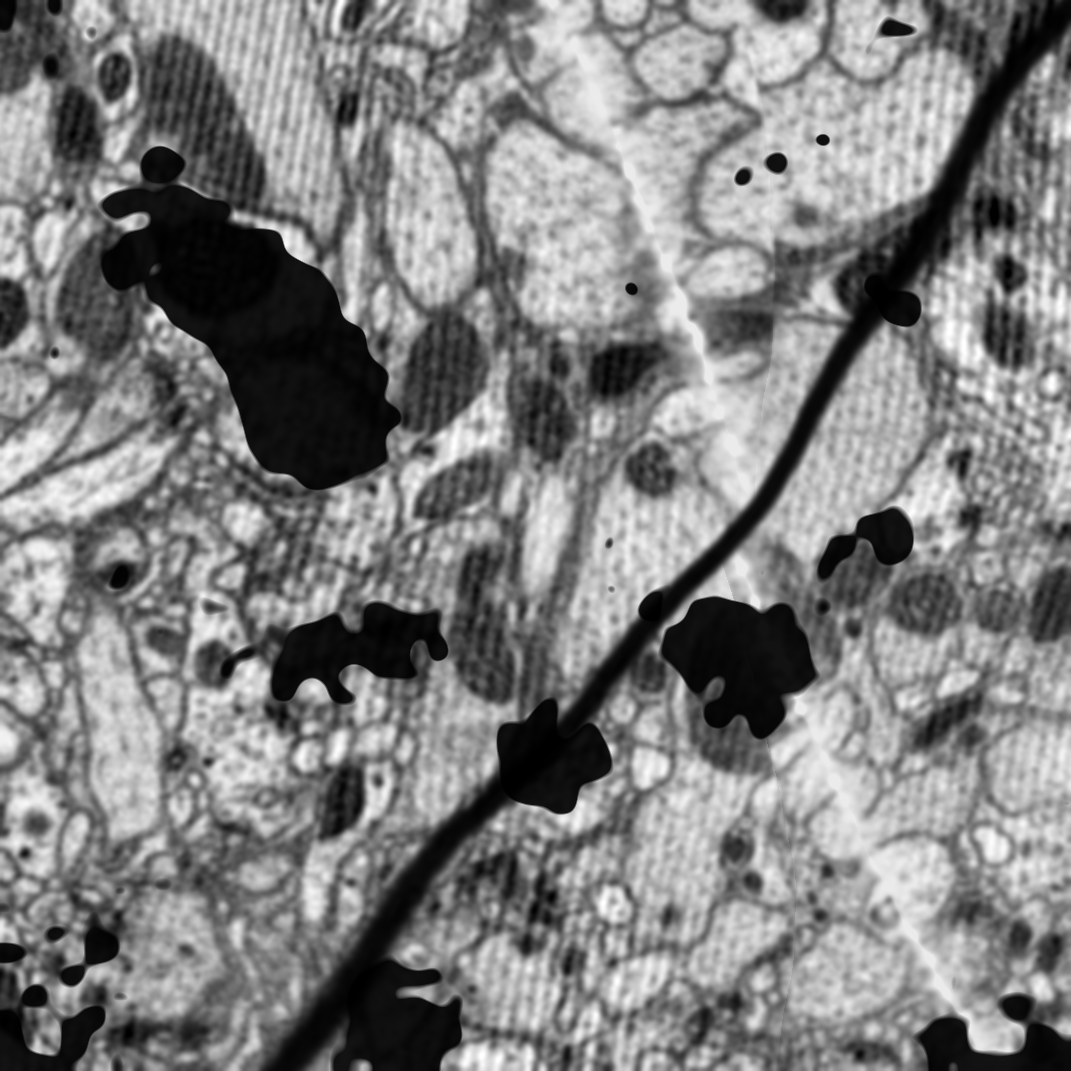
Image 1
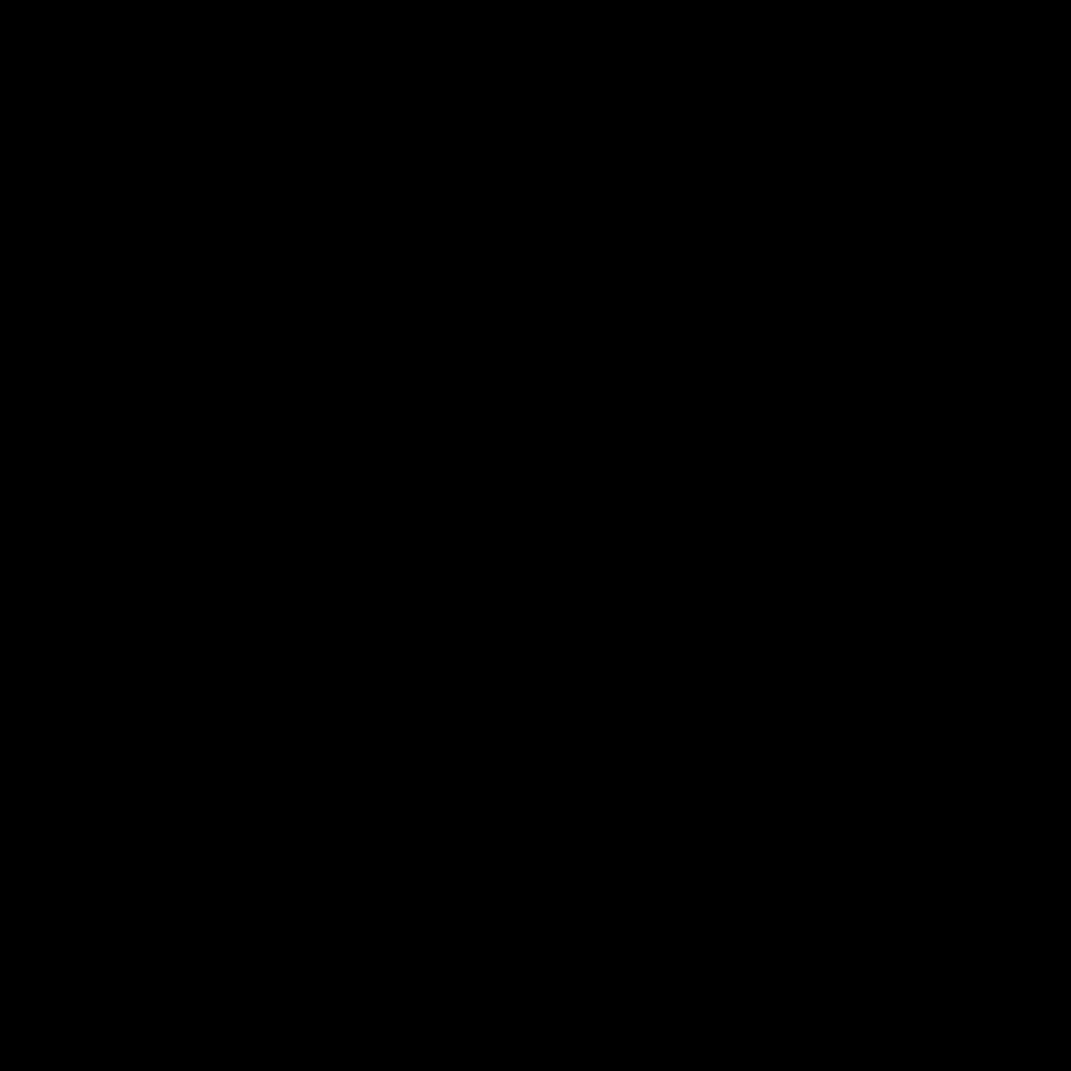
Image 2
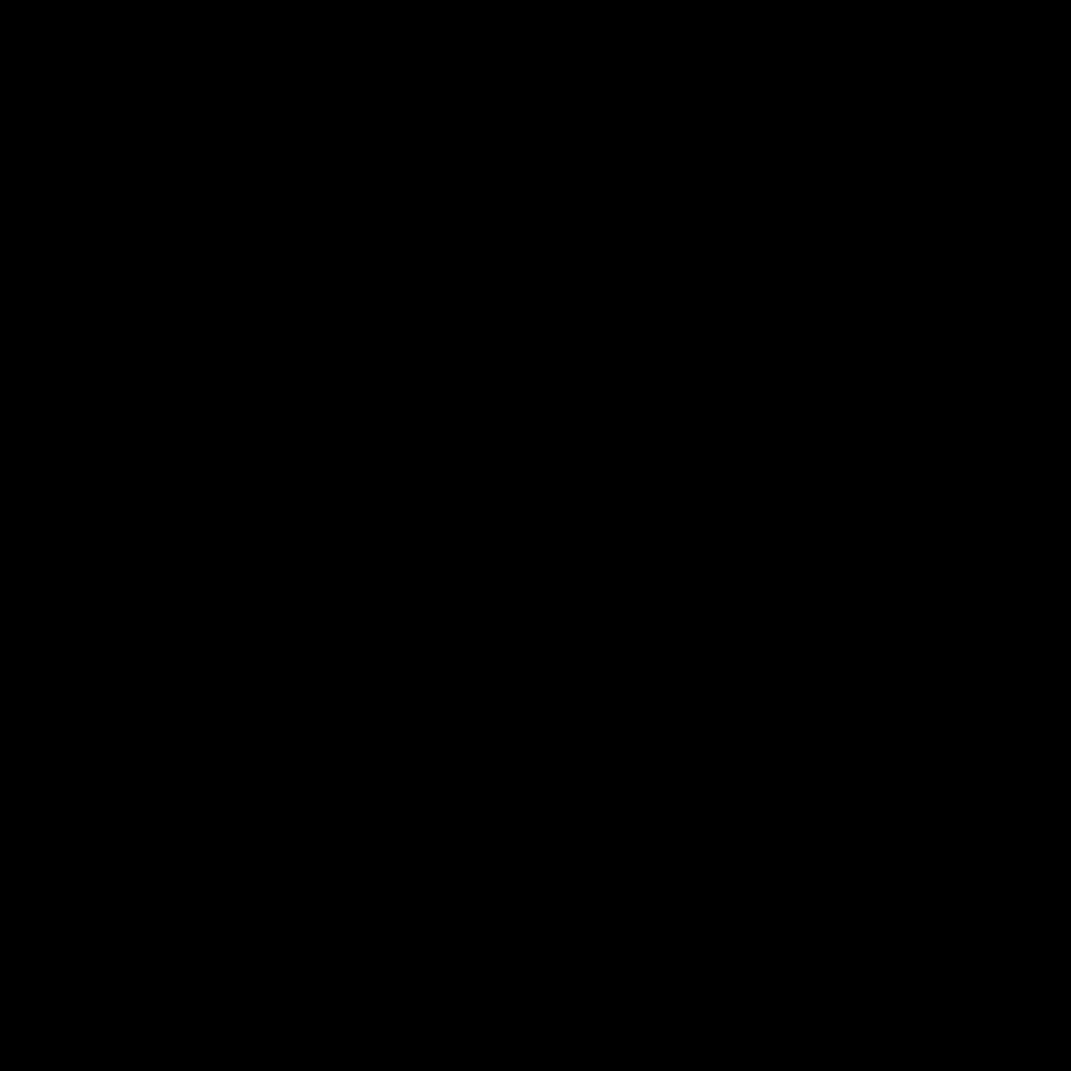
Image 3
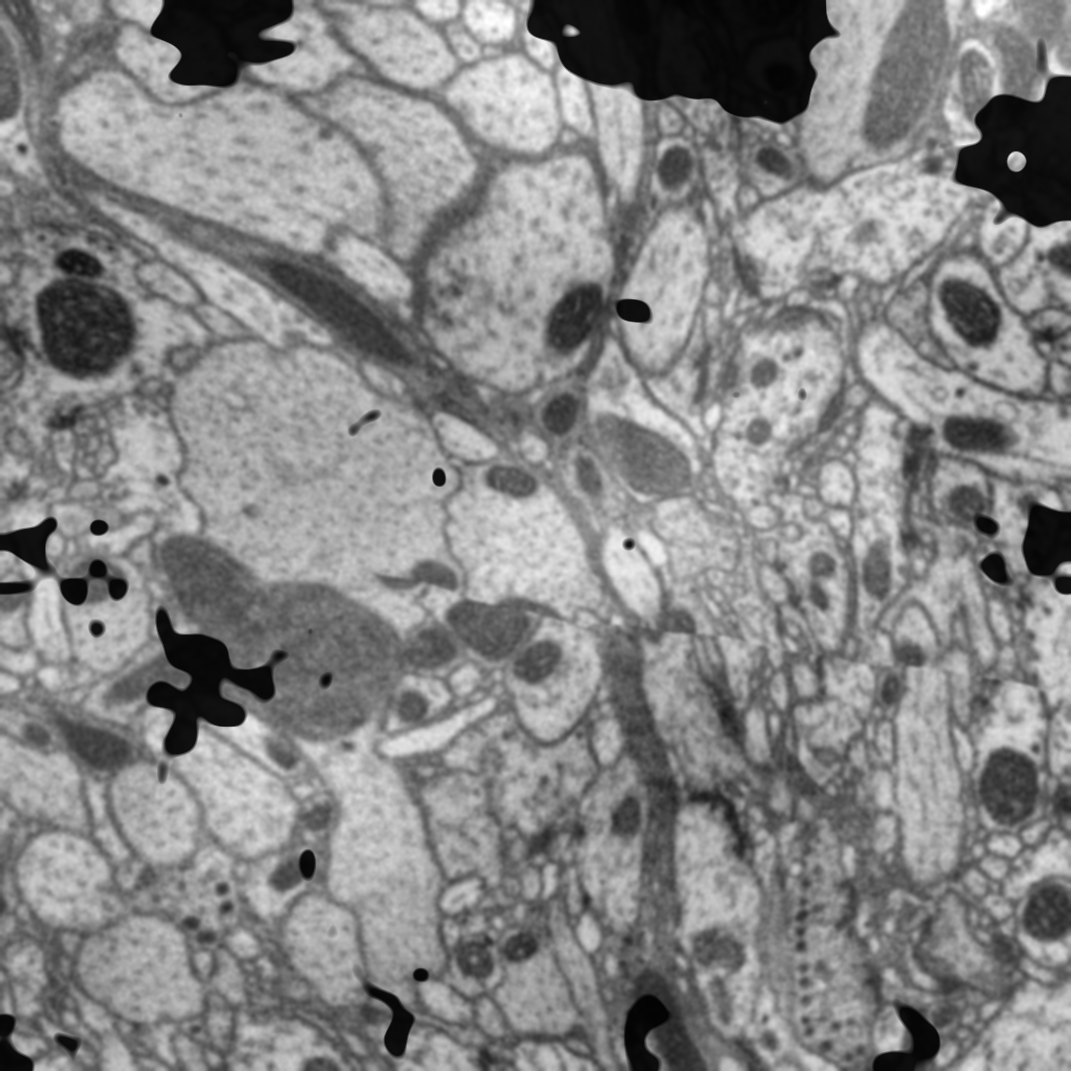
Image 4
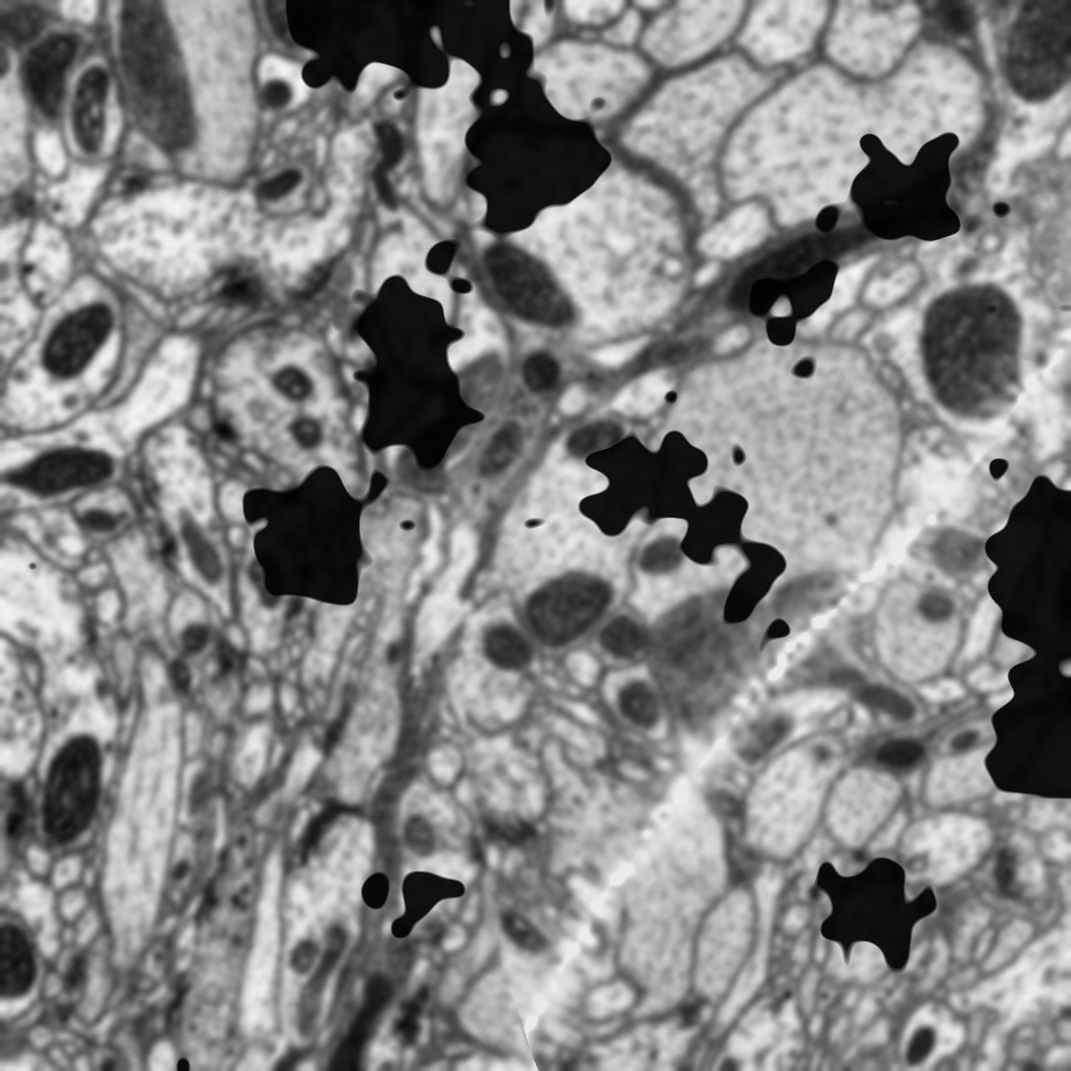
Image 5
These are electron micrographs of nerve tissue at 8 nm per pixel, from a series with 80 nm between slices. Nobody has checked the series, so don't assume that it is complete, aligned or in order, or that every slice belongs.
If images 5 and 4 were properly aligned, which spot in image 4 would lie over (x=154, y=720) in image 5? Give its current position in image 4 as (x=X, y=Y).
(x=927, y=729)

